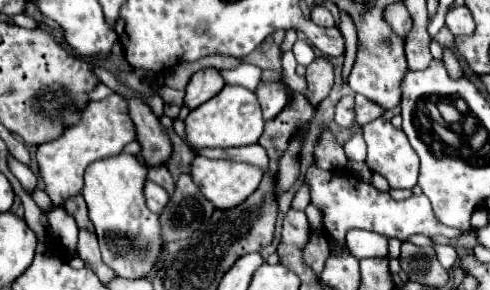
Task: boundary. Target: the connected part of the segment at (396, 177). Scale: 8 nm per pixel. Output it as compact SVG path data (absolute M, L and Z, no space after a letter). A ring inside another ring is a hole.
M377 118L363 126L365 142L367 142L367 166L387 178L391 188L413 188L417 184L419 176L419 158L415 156L415 150L411 144L407 144L407 136L403 136L401 130L393 128L389 120Z

